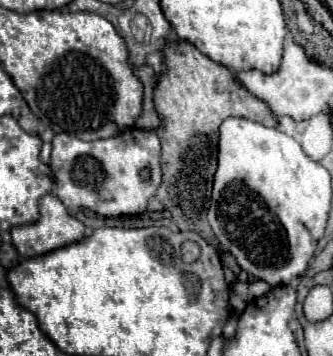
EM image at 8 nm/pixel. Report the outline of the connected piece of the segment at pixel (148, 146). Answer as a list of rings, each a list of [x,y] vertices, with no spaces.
[[[125,129],[119,137],[81,141],[67,133],[53,137],[51,169],[55,173],[55,195],[67,209],[89,209],[101,217],[141,215],[161,185],[161,143],[155,131]]]

